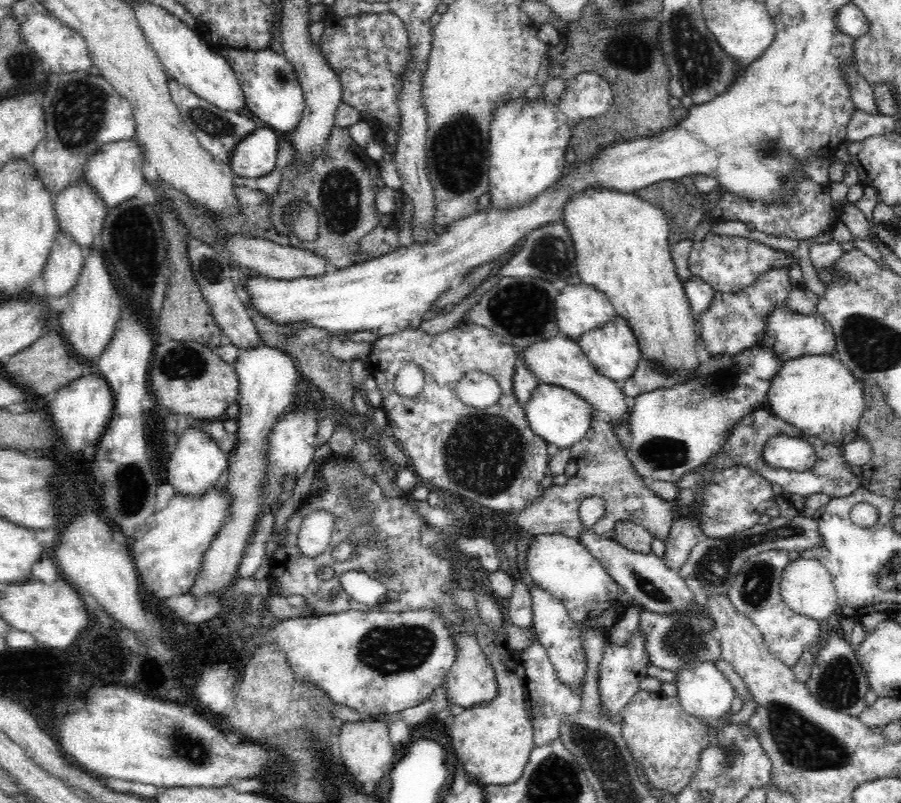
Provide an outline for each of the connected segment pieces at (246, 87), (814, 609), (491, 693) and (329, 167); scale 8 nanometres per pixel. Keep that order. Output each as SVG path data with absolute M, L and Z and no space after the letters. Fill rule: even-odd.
M210 48L222 55L233 68L243 90L246 111L254 115L261 126L270 126L282 137L291 134L298 126L305 109L305 94L294 65L281 52L271 48L262 50L223 50Z
M800 555L796 560L787 563L779 587L785 605L802 616L813 618L824 624L832 614L841 614L832 575L816 558Z
M474 636L462 638L462 658L453 664L443 682L450 705L465 709L490 704L498 696L493 665Z
M348 127L332 128L325 143L311 156L307 165L300 165L293 159L281 173L280 186L271 195L271 221L279 234L286 234L290 238L290 246L325 255L329 264L340 270L366 261L360 253L361 241L380 225L376 214L376 198L385 184L380 176L378 162L368 156L364 146L353 141ZM297 199L310 204L318 214L319 236L313 242L296 238L283 220L282 211L289 204L296 203Z

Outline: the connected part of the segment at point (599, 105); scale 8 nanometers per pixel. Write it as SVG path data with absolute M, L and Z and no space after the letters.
M583 71L565 82L564 92L558 104L546 104L540 96L534 100L525 100L525 95L508 97L495 104L490 120L489 144L489 185L490 203L497 208L522 206L522 203L536 198L540 191L546 190L562 176L562 168L568 165L564 159L566 147L569 145L572 128L586 118L603 115L613 104L613 89L610 83L593 71Z

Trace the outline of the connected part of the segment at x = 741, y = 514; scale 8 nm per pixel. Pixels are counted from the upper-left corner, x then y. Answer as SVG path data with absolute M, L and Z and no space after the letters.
M732 465L719 471L712 471L712 467L696 467L674 485L678 494L670 502L673 505L673 518L686 514L697 516L697 524L703 536L708 538L724 538L752 528L758 524L760 516L766 514L766 510L777 507L773 484L744 465Z

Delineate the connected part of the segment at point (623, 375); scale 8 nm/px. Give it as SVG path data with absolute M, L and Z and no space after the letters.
M615 313L614 318L606 322L604 326L583 331L583 334L579 336L578 343L581 350L590 359L590 364L598 371L598 374L619 383L634 374L642 357L634 331L628 326L628 321L618 313Z

